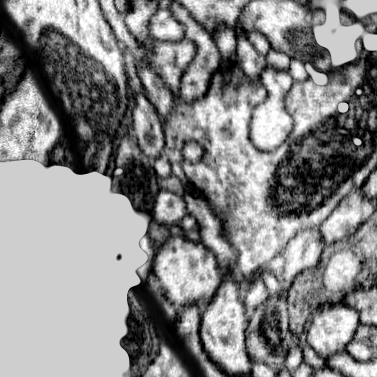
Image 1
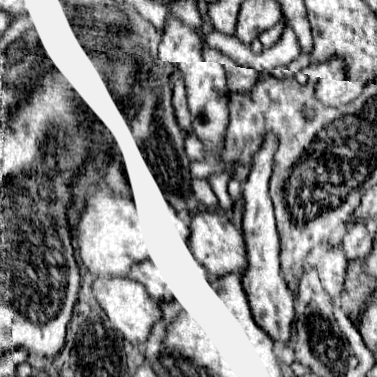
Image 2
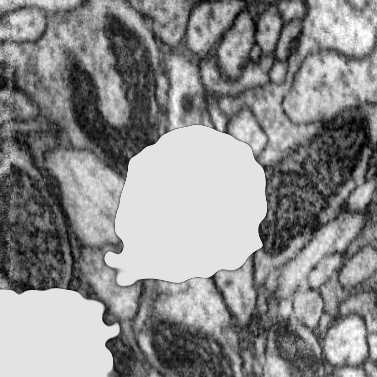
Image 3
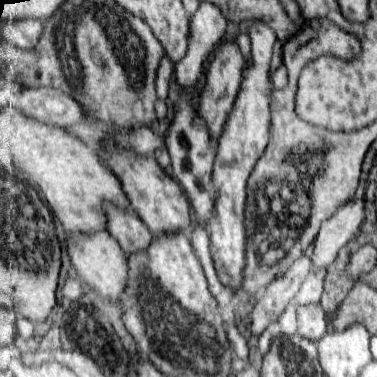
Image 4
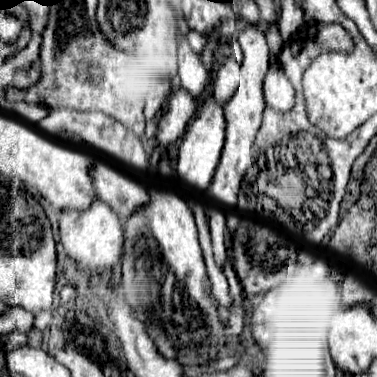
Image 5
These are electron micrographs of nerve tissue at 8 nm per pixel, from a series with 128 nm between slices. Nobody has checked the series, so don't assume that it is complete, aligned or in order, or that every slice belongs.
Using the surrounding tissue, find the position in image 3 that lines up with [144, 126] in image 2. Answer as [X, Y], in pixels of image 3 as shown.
[127, 125]

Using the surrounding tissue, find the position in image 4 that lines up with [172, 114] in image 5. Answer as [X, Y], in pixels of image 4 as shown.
[181, 84]

